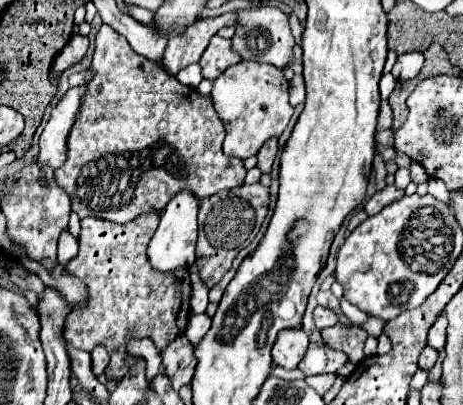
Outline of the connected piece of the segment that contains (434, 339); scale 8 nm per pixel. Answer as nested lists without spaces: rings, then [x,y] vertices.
[[[439,315],[435,325],[429,329],[429,347],[433,347],[435,351],[443,351],[445,331],[447,331],[447,317]]]

